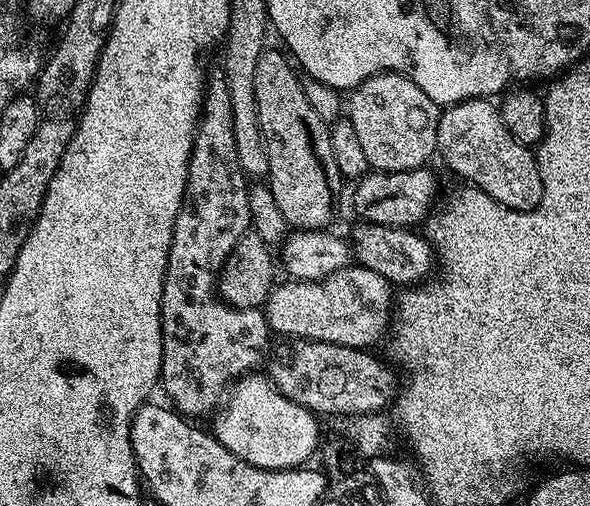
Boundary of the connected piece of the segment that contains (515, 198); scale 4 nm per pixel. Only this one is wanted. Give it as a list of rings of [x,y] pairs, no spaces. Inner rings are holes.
[[[491,99],[447,105],[437,124],[436,152],[448,163],[450,171],[494,198],[494,202],[519,212],[528,212],[540,205],[544,178],[537,153],[512,137],[499,107]]]

